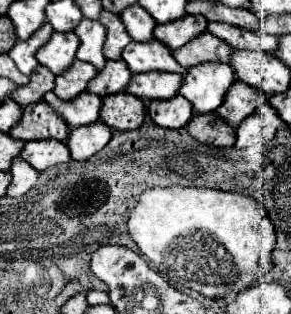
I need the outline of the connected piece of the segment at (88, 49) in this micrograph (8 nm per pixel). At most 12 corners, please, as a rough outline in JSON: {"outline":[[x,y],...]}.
{"outline":[[84,17],[74,29],[76,57],[102,69],[106,29]]}

